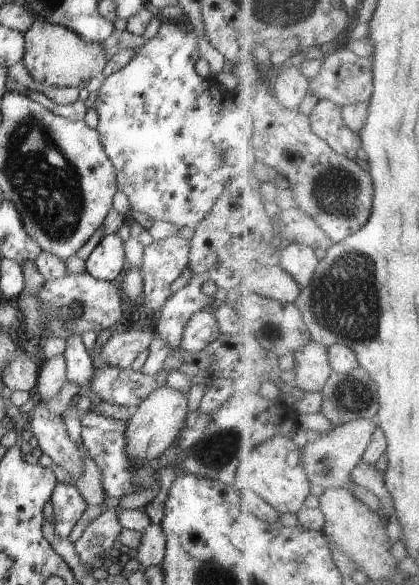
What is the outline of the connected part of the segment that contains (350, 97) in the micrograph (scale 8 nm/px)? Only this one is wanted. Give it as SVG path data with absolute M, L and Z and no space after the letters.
M347 47L334 51L324 62L320 77L311 83L311 91L315 96L320 100L327 98L339 103L342 107L358 102L372 103L375 90L374 57L360 57L356 51Z

